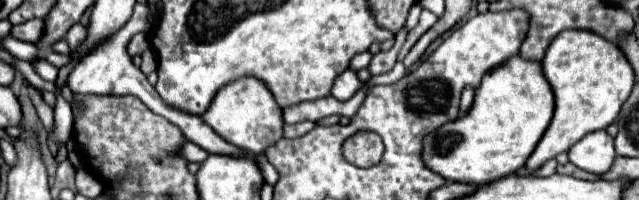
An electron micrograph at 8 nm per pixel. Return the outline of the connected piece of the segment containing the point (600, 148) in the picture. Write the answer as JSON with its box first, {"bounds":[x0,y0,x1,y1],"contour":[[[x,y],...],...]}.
{"bounds":[569,130,615,174],"contour":[[[605,130],[587,134],[569,148],[569,160],[581,170],[603,174],[615,160],[613,138]]]}

